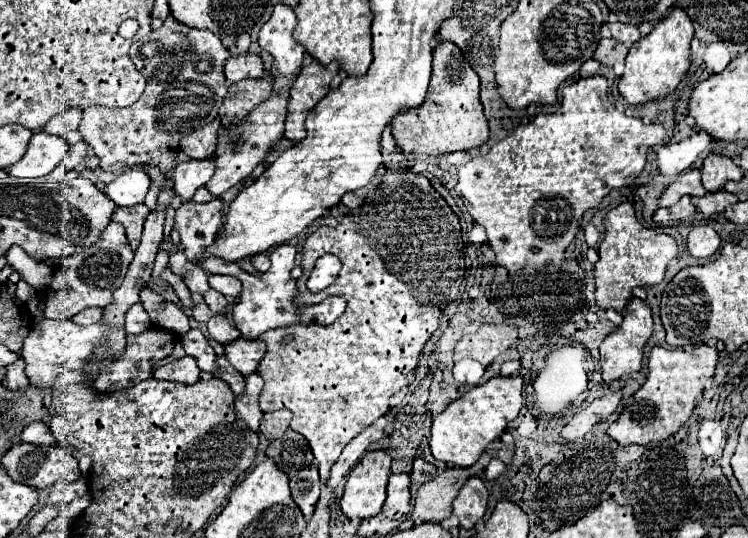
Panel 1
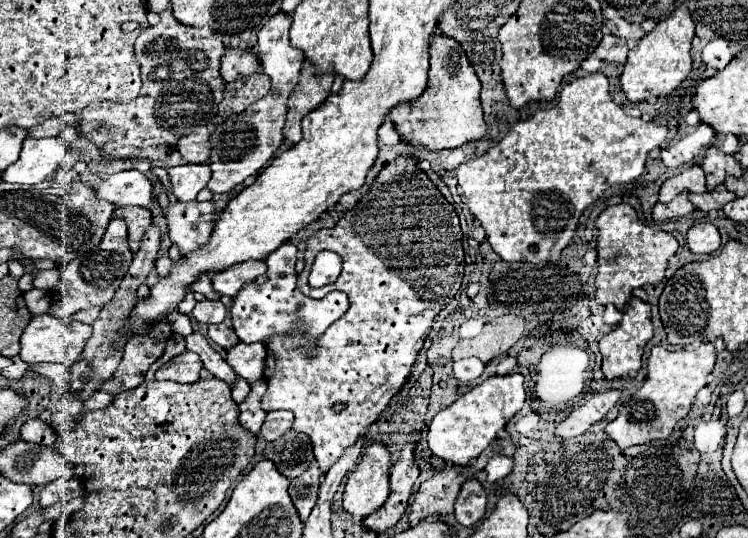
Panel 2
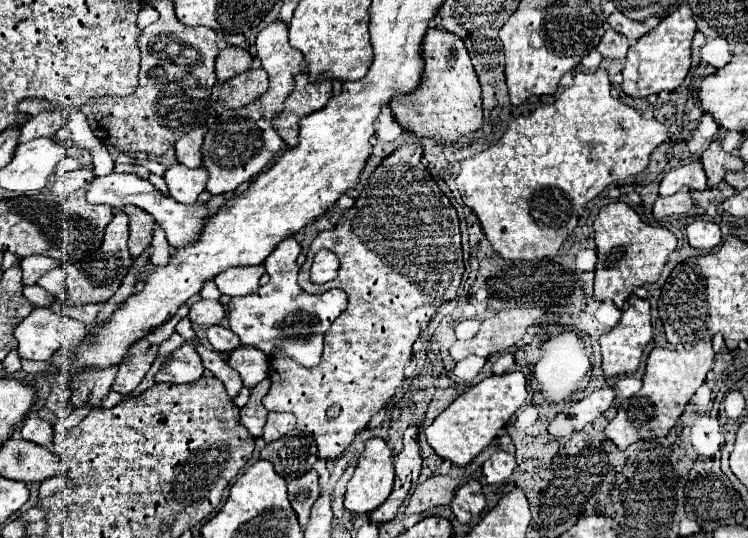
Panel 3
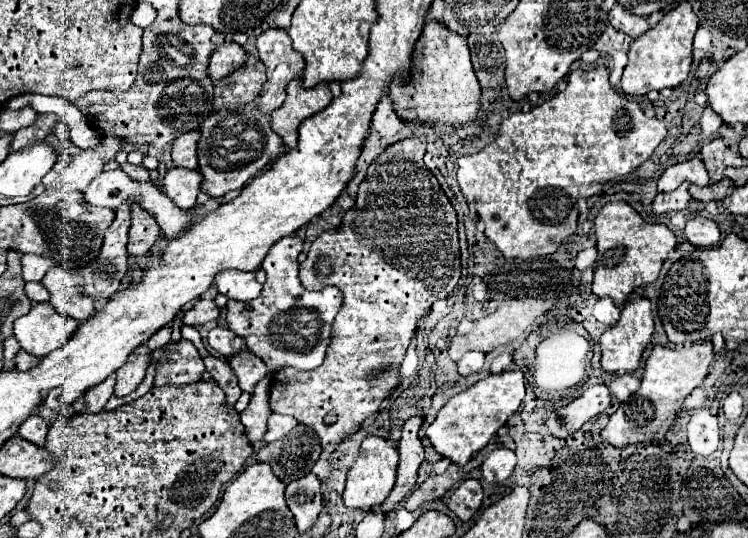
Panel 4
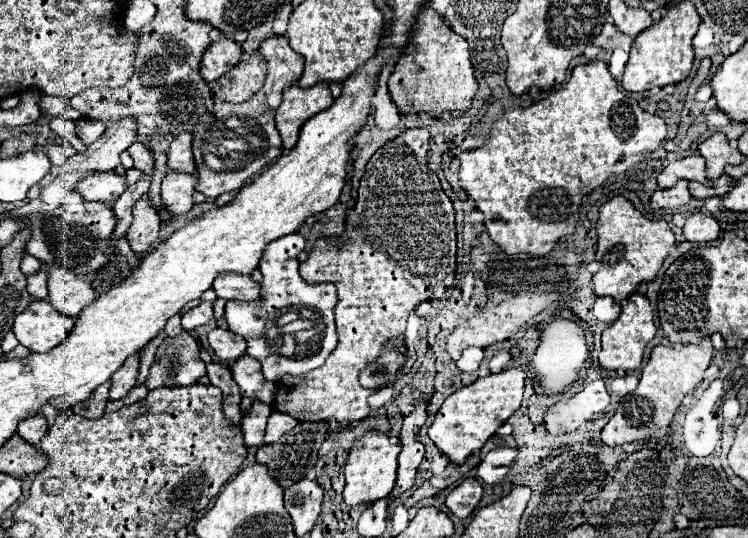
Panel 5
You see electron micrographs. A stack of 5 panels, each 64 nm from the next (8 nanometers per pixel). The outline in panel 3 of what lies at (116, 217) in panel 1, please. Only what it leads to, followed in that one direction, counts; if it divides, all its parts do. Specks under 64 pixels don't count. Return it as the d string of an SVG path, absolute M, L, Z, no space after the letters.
M126 206L124 212L130 218L130 240L128 240L128 248L130 248L130 254L134 258L138 258L150 246L152 236L154 236L156 222L152 220L152 216L148 212L144 212L142 208L136 208L136 206Z

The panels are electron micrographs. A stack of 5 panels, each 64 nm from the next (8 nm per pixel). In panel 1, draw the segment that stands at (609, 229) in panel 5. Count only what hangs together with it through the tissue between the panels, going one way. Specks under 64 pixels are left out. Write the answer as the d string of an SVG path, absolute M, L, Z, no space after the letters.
M624 202L612 208L604 218L604 238L598 248L600 260L594 268L596 302L600 308L614 308L622 312L632 298L632 288L654 286L662 282L668 262L676 258L678 244L672 236L658 232L656 228L644 228L634 214L634 206Z

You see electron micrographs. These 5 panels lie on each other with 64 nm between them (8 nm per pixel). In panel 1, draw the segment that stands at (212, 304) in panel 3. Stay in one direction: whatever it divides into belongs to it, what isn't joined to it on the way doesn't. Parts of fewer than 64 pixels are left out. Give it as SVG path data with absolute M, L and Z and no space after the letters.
M206 302L196 304L196 306L192 308L192 312L194 312L194 314L192 314L192 318L194 318L196 322L204 322L204 324L206 324L210 318L214 318L214 314L212 314L212 310L208 308L208 304L206 304Z

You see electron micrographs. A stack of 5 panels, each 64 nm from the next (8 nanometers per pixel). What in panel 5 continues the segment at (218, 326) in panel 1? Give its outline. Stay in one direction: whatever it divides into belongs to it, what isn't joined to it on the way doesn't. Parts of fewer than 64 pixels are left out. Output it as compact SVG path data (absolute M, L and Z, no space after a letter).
M222 328L210 330L208 342L210 342L214 354L226 364L234 364L240 356L246 354L246 340L230 330L222 330Z

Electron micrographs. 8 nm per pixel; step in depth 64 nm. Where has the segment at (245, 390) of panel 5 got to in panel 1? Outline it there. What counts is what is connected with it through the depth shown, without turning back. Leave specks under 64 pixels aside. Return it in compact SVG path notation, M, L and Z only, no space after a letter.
M238 338L226 346L226 360L244 376L252 376L258 372L260 360L266 354L266 344L262 340L244 340Z

